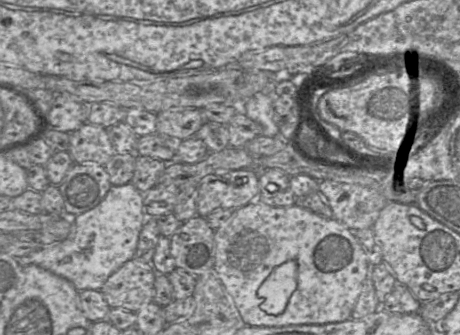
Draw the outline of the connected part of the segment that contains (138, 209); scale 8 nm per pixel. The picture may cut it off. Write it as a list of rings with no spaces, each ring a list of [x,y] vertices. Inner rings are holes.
[[[131,183],[112,185],[97,206],[72,217],[72,230],[64,241],[34,250],[27,256],[25,262],[38,265],[67,279],[78,291],[100,290],[113,272],[135,257],[139,234],[146,219],[142,193]]]

